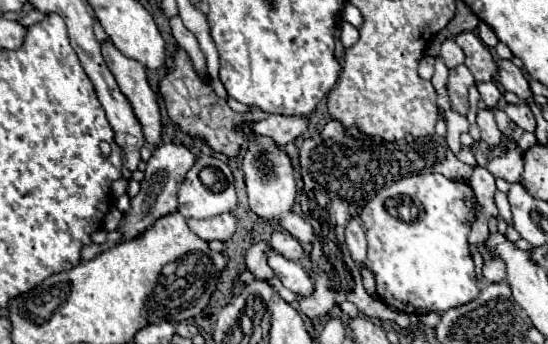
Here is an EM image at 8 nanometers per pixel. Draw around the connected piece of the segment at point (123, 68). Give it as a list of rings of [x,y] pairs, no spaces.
[[[111,40],[101,44],[101,54],[113,72],[121,92],[131,102],[135,116],[143,126],[145,140],[151,144],[159,144],[161,140],[161,122],[159,122],[159,104],[157,96],[151,90],[145,74],[145,66],[133,58],[121,54]]]

